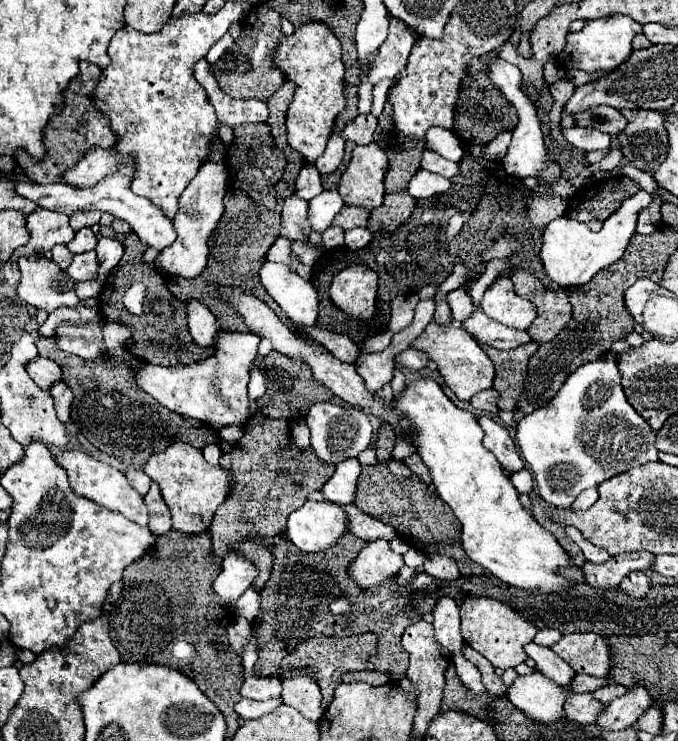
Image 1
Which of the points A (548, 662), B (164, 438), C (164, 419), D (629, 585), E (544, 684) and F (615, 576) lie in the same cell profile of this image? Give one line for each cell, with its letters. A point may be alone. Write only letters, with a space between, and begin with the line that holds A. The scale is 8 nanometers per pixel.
A
B C
D
E
F

